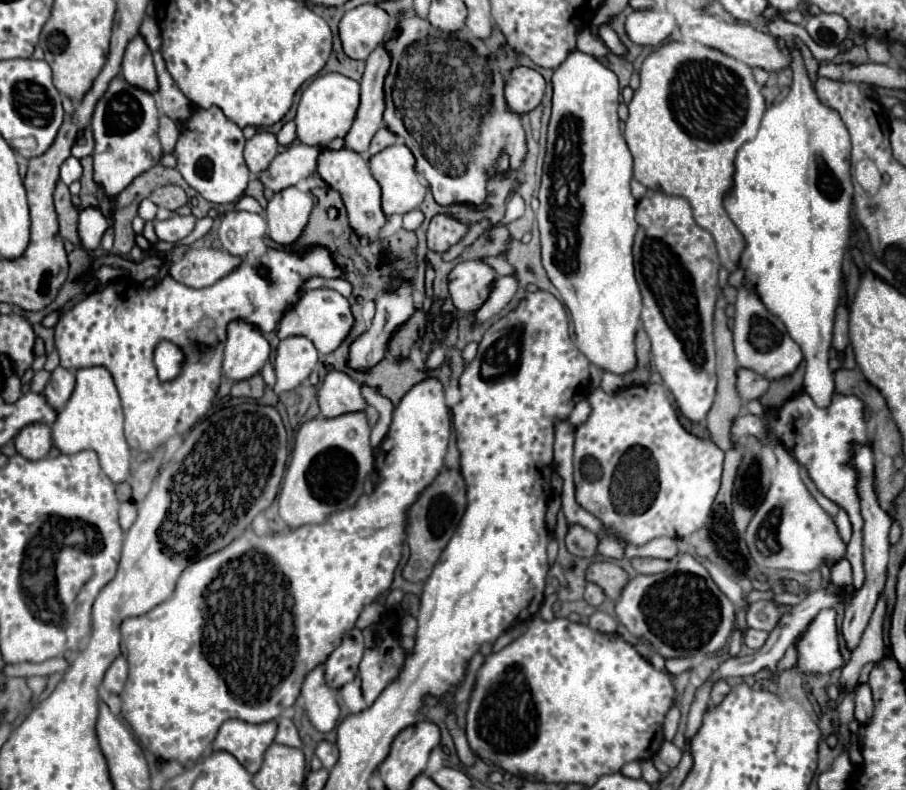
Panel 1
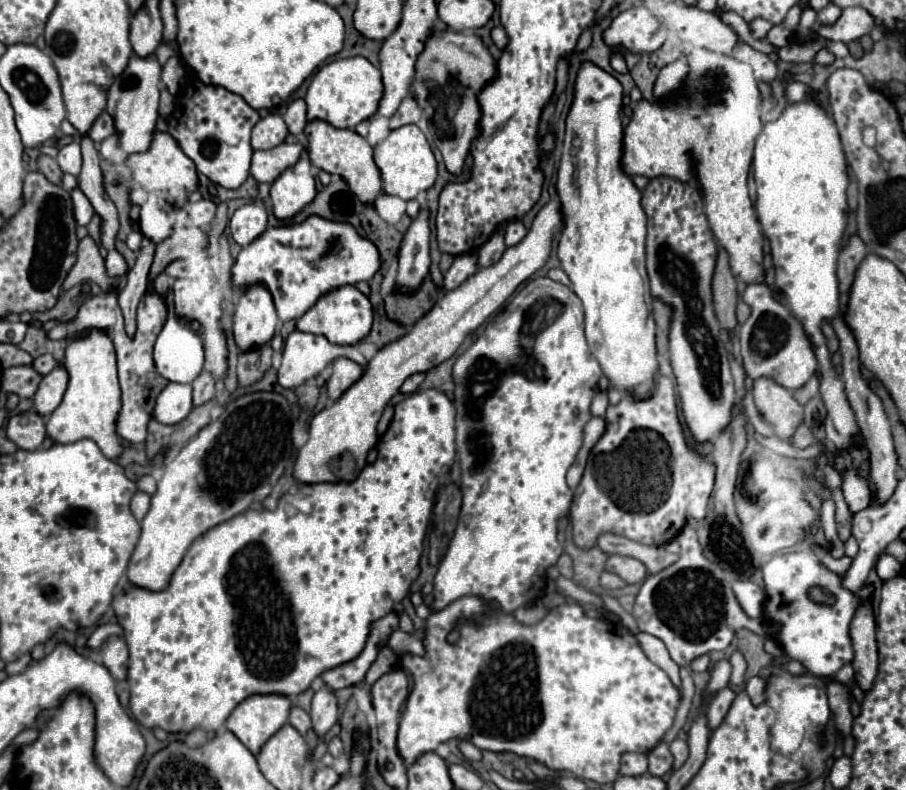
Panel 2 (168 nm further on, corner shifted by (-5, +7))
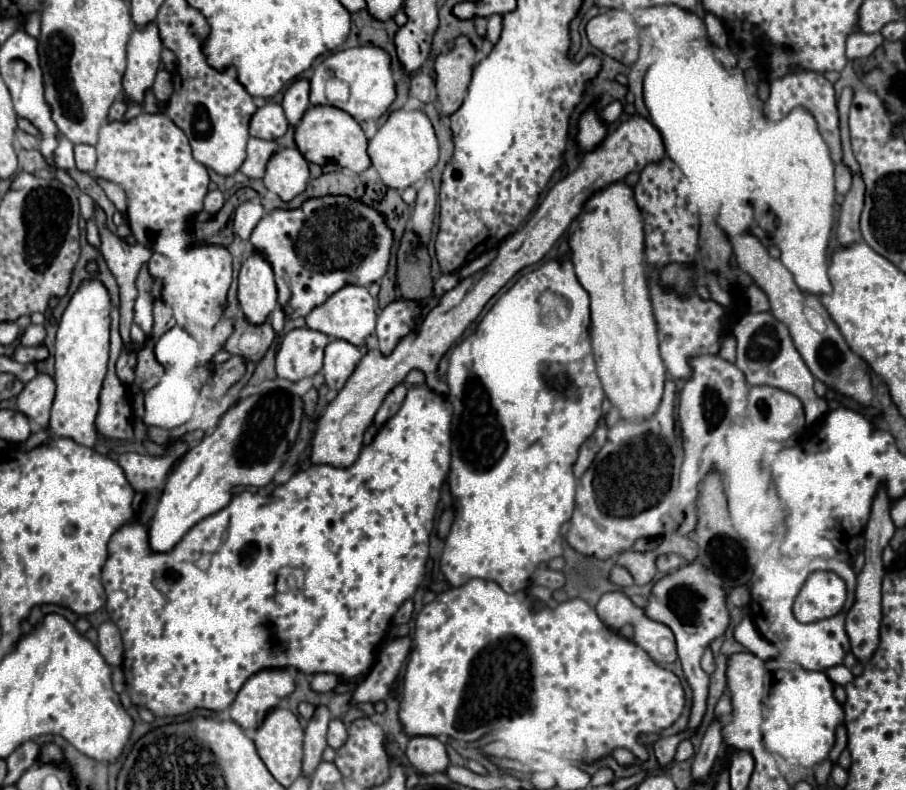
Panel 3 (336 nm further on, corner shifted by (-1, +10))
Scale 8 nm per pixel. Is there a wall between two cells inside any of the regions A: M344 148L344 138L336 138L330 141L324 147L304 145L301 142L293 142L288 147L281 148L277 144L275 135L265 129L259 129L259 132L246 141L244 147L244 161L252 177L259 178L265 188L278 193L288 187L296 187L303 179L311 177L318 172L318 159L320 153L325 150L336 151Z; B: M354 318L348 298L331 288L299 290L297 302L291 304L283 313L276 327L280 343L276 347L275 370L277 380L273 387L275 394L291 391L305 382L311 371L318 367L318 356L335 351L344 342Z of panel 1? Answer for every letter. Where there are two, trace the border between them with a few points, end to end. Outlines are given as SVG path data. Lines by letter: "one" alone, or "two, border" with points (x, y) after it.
A: two, border (281, 148), (268, 166), (256, 176)
B: two, border (280, 340), (292, 334), (301, 334), (310, 341), (319, 354)

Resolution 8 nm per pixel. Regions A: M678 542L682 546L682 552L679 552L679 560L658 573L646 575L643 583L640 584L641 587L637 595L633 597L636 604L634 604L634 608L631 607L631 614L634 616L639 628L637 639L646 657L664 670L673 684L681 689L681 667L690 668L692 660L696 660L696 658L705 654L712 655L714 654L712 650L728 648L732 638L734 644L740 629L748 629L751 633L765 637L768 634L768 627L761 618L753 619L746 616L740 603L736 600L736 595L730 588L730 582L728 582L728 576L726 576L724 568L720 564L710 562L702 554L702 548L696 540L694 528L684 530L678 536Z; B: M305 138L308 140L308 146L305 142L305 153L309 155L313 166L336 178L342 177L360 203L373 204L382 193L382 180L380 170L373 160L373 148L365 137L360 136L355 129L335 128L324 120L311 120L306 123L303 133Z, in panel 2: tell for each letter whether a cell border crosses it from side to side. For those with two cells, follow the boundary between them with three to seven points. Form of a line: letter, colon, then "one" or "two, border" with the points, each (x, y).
A: two, border (639, 633), (644, 631), (657, 636), (665, 645), (670, 657), (680, 667)
B: one

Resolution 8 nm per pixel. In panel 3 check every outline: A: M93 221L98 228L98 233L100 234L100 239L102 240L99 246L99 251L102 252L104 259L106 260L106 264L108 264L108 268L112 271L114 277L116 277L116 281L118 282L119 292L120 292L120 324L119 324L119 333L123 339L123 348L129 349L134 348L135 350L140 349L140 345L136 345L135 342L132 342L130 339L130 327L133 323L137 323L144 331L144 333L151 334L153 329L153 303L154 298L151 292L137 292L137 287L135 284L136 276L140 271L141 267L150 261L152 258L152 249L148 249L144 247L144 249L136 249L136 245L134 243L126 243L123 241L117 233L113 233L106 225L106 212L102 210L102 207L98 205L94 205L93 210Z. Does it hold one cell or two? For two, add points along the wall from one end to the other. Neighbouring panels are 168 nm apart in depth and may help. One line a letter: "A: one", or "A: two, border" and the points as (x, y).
A: two, border (139, 292), (132, 307), (133, 322)

